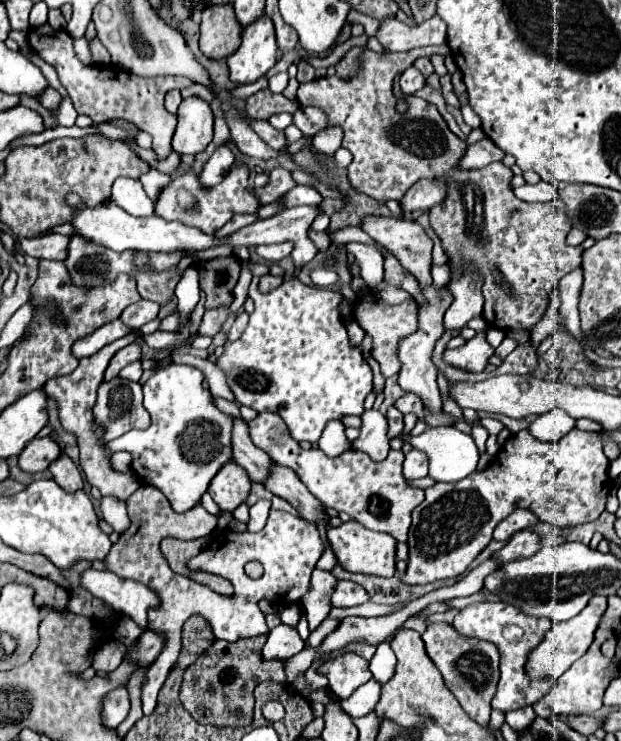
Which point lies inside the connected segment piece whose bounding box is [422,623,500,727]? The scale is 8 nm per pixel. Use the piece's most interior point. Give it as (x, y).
(469, 668)

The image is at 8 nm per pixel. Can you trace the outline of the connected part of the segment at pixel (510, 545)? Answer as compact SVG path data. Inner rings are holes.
M524 529L524 531L518 531L494 557L498 557L502 561L502 565L504 565L508 561L516 561L516 559L530 557L540 547L542 547L540 535L534 533L534 531L530 531L530 529Z

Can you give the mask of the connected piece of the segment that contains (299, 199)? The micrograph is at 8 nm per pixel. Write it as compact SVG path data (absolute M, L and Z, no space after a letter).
M296 185L292 191L288 191L284 195L284 205L286 207L294 207L294 205L314 205L314 203L322 203L322 195L318 191L314 191L312 187Z

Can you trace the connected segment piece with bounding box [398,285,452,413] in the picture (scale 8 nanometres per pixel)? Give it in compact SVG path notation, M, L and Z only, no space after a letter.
M430 285L428 289L422 289L424 297L428 299L428 303L424 307L418 309L418 321L420 321L420 327L414 335L410 337L404 337L404 341L400 341L400 361L402 361L402 369L400 369L400 375L398 375L398 385L408 391L408 393L414 393L422 399L424 403L424 409L428 413L440 413L442 411L442 397L440 397L440 391L438 391L438 385L436 385L436 365L432 363L432 353L434 353L434 345L436 341L442 337L444 333L444 325L442 325L442 317L448 309L448 303L452 301L450 293L446 287L442 289L434 289L434 285Z

